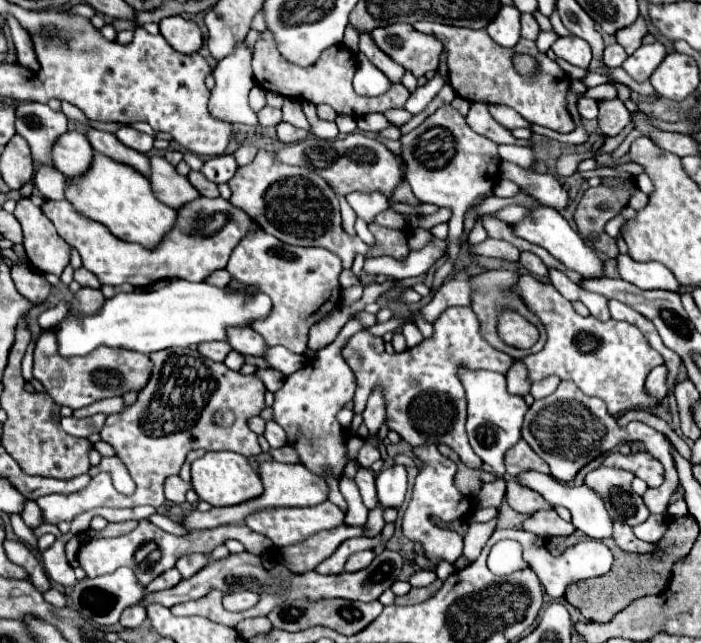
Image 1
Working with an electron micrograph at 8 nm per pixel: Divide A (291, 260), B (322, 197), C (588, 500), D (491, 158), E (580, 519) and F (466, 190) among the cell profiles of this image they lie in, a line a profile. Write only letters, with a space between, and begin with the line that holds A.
A
B
C E
D F

